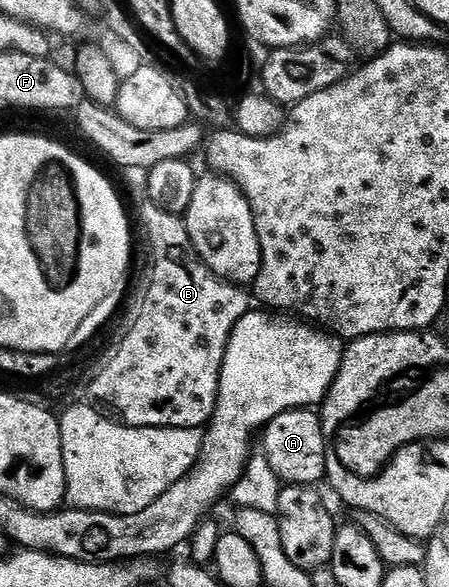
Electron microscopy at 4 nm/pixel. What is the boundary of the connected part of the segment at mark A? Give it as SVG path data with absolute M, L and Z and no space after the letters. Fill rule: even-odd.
M314 408L285 410L266 424L261 436L262 456L267 458L269 467L273 467L280 482L289 485L315 485L326 478L327 440L323 434L320 414Z

